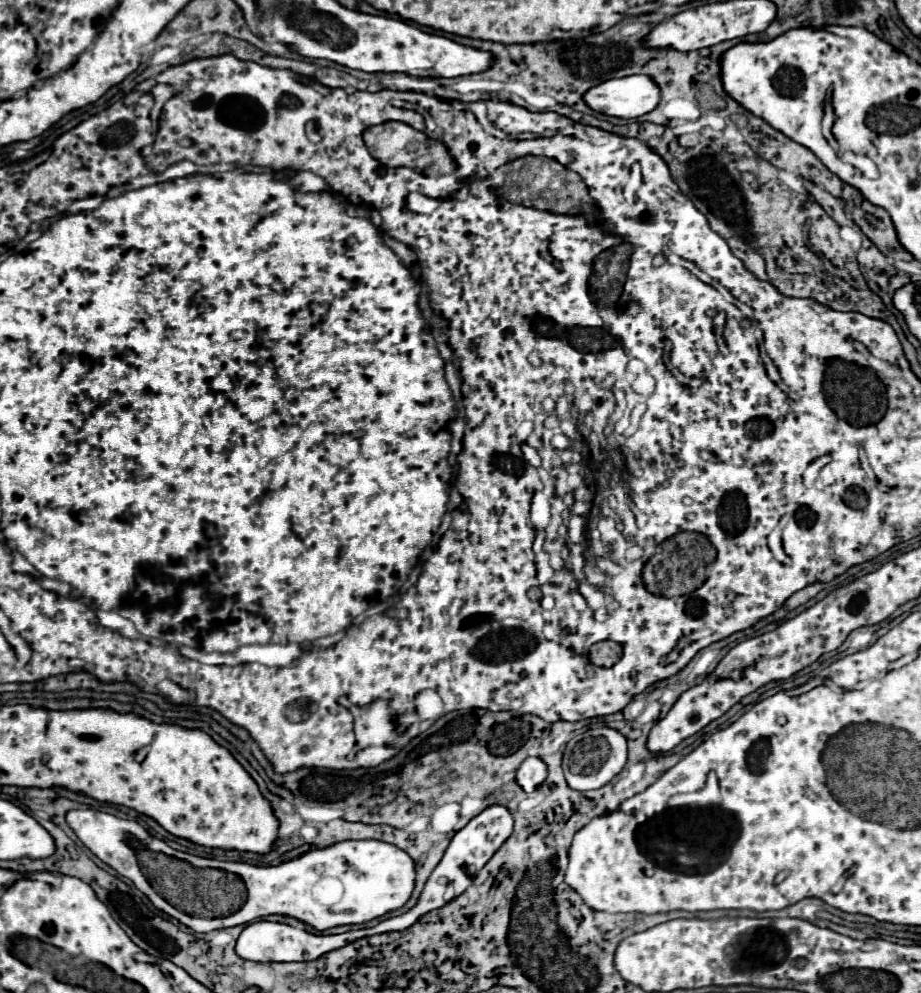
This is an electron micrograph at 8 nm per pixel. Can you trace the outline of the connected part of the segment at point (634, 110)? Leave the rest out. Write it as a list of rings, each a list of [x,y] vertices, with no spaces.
[[[649,75],[609,79],[585,93],[587,105],[605,115],[637,119],[651,113],[661,101],[661,89]]]

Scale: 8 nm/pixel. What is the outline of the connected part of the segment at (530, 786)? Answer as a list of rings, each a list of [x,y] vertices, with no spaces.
[[[525,759],[517,771],[517,783],[527,791],[535,791],[547,779],[547,765],[541,759]]]

